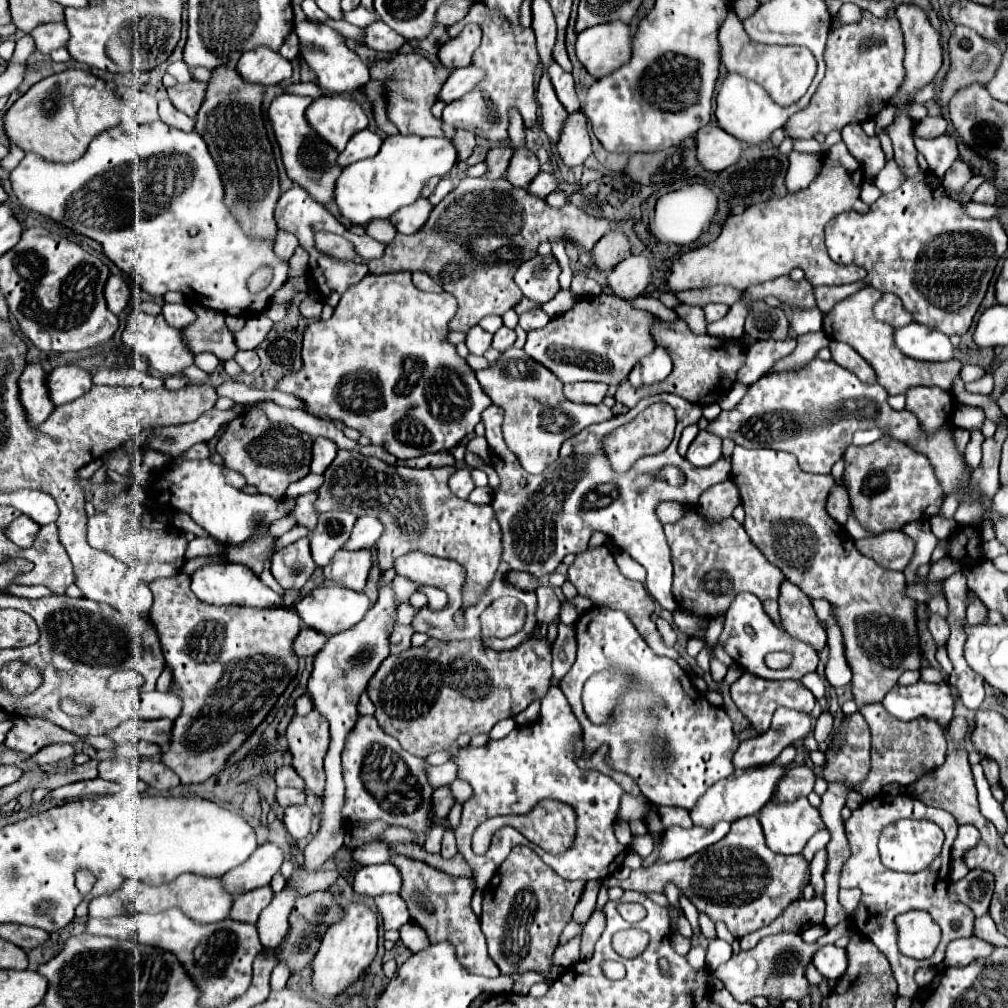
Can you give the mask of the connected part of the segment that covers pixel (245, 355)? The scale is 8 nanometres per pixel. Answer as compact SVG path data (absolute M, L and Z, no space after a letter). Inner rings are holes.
M255 350L237 352L233 358L235 358L235 362L241 366L241 370L243 370L245 374L251 374L251 372L255 372L255 370L259 368L259 356L257 356Z

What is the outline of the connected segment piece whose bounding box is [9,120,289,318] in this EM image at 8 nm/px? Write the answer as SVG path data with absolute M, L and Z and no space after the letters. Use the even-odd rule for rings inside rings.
M161 120L133 126L119 124L95 136L85 156L73 164L45 162L35 154L25 154L19 166L11 172L9 180L21 206L99 242L107 258L111 258L123 272L133 274L139 286L151 296L163 296L165 292L175 290L187 298L193 296L193 302L199 306L229 316L249 318L261 314L269 304L273 290L287 280L289 266L275 256L273 244L251 242L231 218L227 206L223 204L219 170L209 156L207 144L197 132L177 130ZM191 226L197 226L199 230L195 238L189 236ZM261 266L269 266L273 270L273 280L267 288L253 294L247 288L247 278Z

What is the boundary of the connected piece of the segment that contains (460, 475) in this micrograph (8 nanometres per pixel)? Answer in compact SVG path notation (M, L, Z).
M467 468L457 470L457 472L449 478L449 488L451 488L451 492L453 492L455 496L459 496L459 498L469 498L471 490L475 488L473 482L471 482L469 470L467 470Z

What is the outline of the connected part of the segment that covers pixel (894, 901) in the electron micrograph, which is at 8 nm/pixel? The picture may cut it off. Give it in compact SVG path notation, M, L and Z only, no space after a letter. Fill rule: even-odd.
M881 792L879 796L863 802L857 810L853 810L851 818L845 822L845 834L847 834L847 840L849 840L849 846L851 846L851 858L847 860L847 866L843 866L839 877L839 886L841 888L859 888L863 894L861 894L861 906L862 919L856 919L859 923L855 925L859 928L860 933L870 940L873 940L877 944L877 948L889 958L891 966L893 966L893 974L895 974L895 980L899 984L899 996L905 996L905 998L913 998L913 994L917 992L917 982L915 982L915 970L917 968L923 968L923 966L937 966L943 962L943 956L945 956L945 946L954 939L970 937L973 934L973 912L971 908L967 908L965 904L959 904L959 902L953 902L949 900L947 890L949 886L949 871L951 868L951 849L953 846L953 840L957 836L957 822L955 818L945 812L945 810L939 810L939 808L933 808L933 806L925 806L921 800L917 798L909 798L909 796L891 796L887 792ZM901 818L913 818L913 820L933 820L939 828L943 828L945 832L945 846L943 846L943 852L939 854L939 858L931 864L931 868L923 870L923 872L917 872L917 874L903 874L903 872L893 872L889 868L885 868L879 860L879 848L877 848L877 842L879 842L879 834L881 834L881 828L885 828L887 824L895 822L895 820L901 820ZM913 908L925 908L933 920L941 926L941 941L937 950L935 950L931 958L925 958L925 960L915 960L915 958L909 958L905 954L899 952L897 948L897 928L893 924L893 918L897 914L903 914L907 910L913 910ZM953 920L959 920L961 922L961 928L959 930L953 930L951 928L951 922Z

